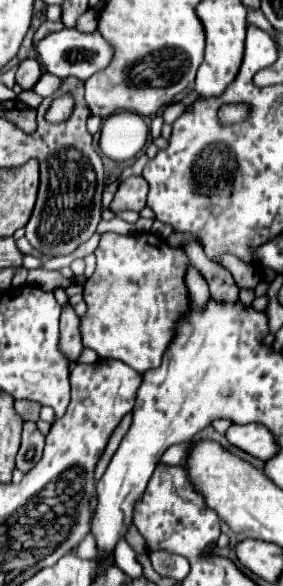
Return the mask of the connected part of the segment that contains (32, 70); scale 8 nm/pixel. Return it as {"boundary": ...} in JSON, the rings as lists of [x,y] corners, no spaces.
{"boundary":[[[28,58],[28,60],[24,60],[24,62],[18,66],[18,70],[16,70],[16,84],[18,84],[20,88],[24,88],[24,90],[30,90],[30,88],[34,88],[34,84],[40,80],[40,76],[42,76],[40,66],[36,64],[36,60]]]}

